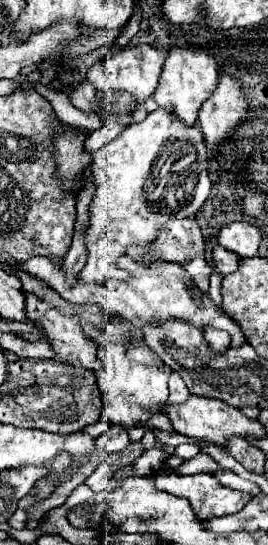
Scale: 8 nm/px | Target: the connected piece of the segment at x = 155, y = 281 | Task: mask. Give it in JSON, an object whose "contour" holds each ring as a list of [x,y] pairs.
{"contour":[[[34,256],[24,264],[18,264],[20,270],[26,270],[28,274],[36,276],[38,280],[46,282],[48,286],[52,286],[62,298],[66,298],[68,302],[74,304],[98,304],[102,308],[104,314],[120,314],[126,320],[140,320],[146,324],[160,324],[164,320],[170,318],[178,318],[184,320],[188,324],[192,324],[194,328],[220,328],[226,330],[230,334],[230,348],[238,348],[242,344],[246,344],[246,336],[242,332],[242,328],[230,318],[226,316],[210,298],[210,294],[204,292],[196,292],[198,300],[192,298],[190,290],[196,290],[196,286],[192,284],[192,280],[188,280],[188,276],[184,276],[184,270],[176,264],[164,264],[164,262],[154,262],[150,264],[150,268],[146,268],[146,264],[132,260],[130,256],[124,256],[120,260],[122,268],[128,268],[132,272],[132,278],[128,282],[116,282],[114,286],[108,284],[76,284],[72,288],[66,288],[66,278],[64,278],[64,270],[60,266],[56,266],[48,256]]]}

